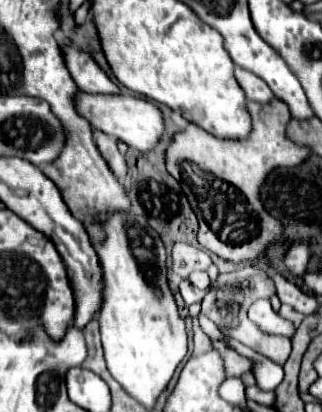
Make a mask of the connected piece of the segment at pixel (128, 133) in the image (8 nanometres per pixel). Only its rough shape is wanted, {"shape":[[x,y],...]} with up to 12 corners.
{"shape":[[79,91],[93,129],[149,151],[165,129],[151,101]]}

